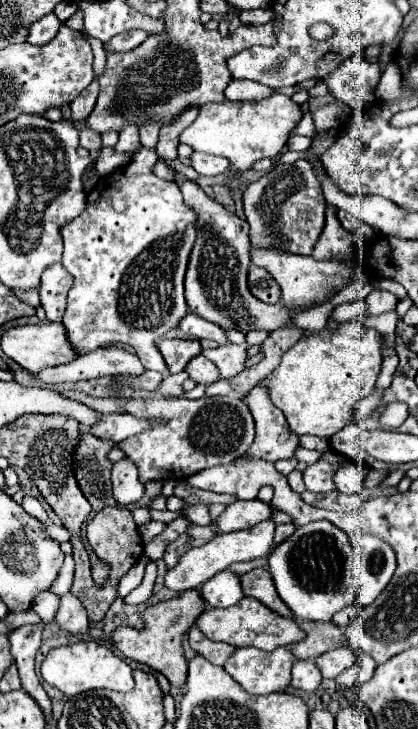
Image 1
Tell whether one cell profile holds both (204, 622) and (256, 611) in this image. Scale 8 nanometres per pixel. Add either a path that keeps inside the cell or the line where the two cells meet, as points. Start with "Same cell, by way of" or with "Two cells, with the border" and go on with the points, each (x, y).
Same cell, by way of (231, 621)

